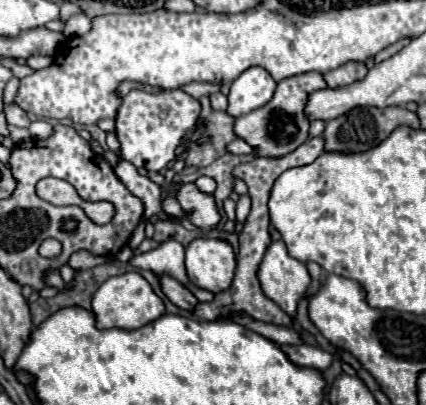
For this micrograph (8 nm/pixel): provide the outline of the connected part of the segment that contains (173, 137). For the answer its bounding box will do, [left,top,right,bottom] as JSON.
[103,90,201,170]

